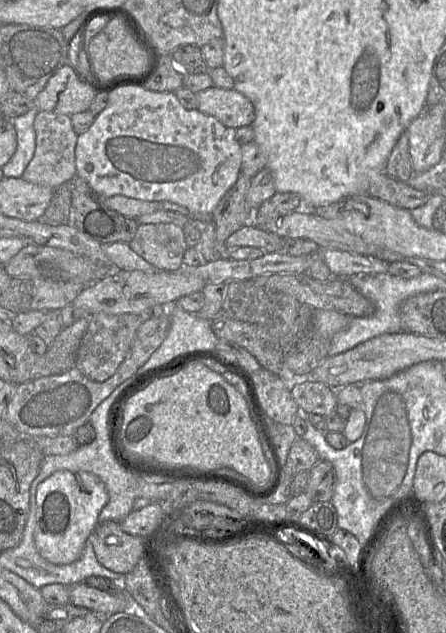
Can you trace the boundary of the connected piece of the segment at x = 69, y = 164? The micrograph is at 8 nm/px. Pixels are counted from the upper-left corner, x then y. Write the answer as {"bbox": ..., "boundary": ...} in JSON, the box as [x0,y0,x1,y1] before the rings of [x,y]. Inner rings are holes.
{"bbox":[23,111,78,190],"boundary":[[[39,111],[34,120],[36,149],[26,167],[23,177],[26,181],[56,190],[72,180],[76,173],[75,150],[78,134],[74,131],[69,115]]]}

